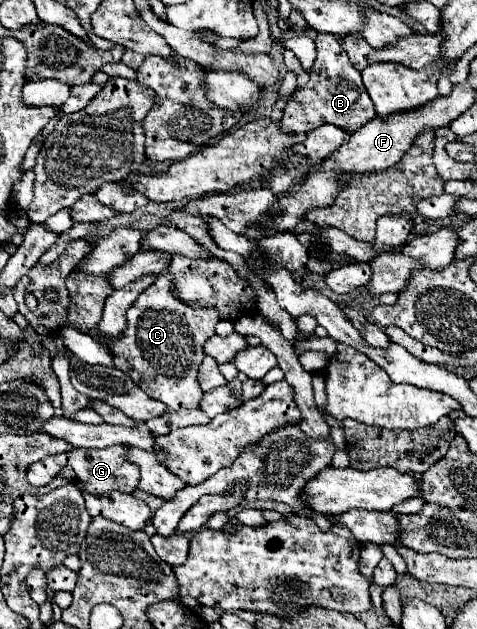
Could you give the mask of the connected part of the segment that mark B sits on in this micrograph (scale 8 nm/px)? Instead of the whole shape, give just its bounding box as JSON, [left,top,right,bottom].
[279,34,377,132]

